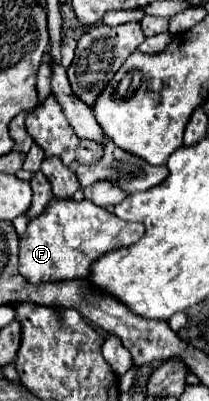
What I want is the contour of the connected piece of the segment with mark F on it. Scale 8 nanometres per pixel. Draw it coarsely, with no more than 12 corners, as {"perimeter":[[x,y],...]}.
{"perimeter":[[51,199],[19,241],[29,283],[87,279],[141,223]]}

